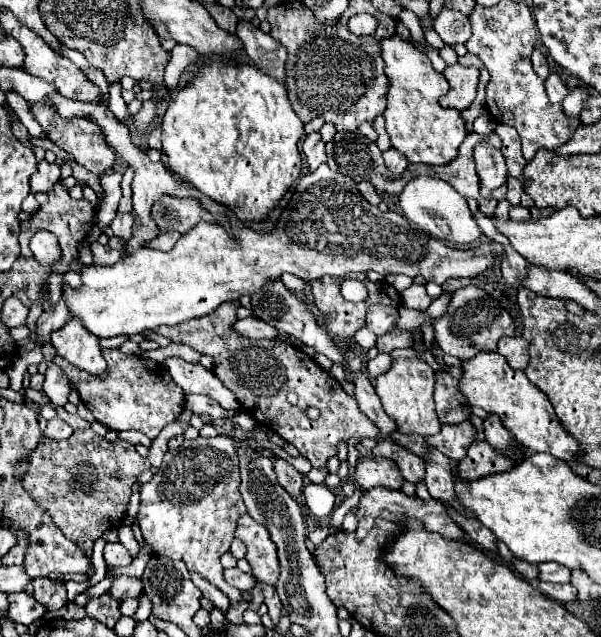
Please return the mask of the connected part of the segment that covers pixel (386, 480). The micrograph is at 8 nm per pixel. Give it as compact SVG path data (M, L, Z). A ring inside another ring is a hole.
M359 457L355 465L355 481L361 489L371 487L387 487L387 489L401 489L403 477L393 465L393 461L385 457Z

